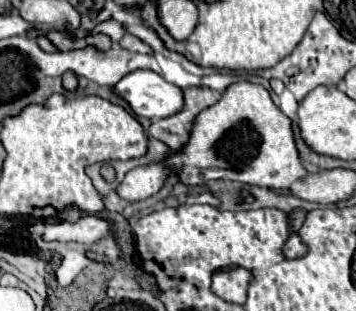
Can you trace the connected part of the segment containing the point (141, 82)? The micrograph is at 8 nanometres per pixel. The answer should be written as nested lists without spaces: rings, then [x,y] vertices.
[[[132,71],[124,75],[116,85],[114,93],[122,97],[138,117],[162,119],[178,113],[184,105],[182,89],[164,81],[152,71]]]

